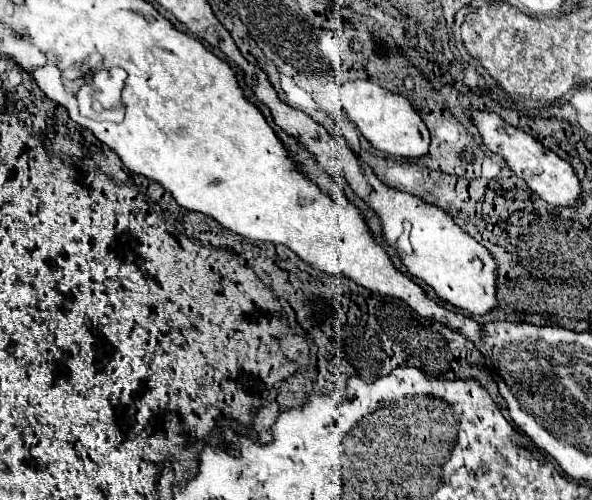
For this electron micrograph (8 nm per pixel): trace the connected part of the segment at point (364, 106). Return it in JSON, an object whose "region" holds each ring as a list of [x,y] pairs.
{"region":[[[353,81],[341,85],[341,103],[349,119],[361,129],[363,137],[379,151],[395,157],[423,157],[429,151],[429,129],[423,119],[411,107],[411,103],[399,95],[391,93],[371,81]]]}

